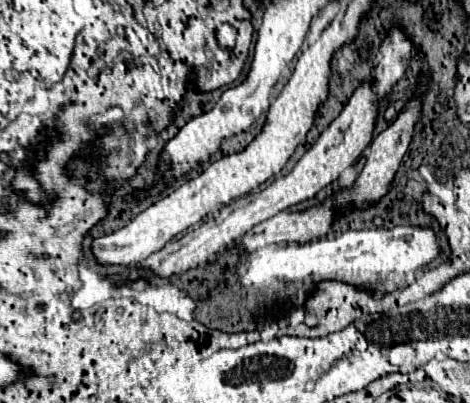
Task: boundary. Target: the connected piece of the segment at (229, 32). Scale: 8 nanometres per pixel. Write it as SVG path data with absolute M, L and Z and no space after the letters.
M219 24L217 30L215 30L215 38L217 38L217 44L219 44L221 48L233 52L235 40L237 40L235 28L233 28L233 26L229 26L229 24Z

